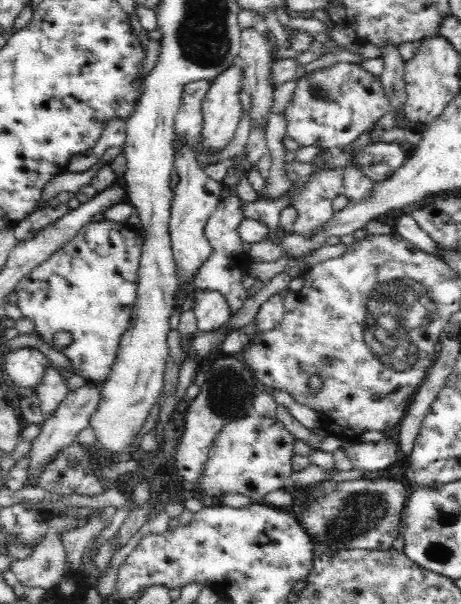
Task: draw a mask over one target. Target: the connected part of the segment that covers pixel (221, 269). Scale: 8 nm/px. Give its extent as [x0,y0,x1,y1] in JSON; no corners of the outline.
[190,194,252,313]

